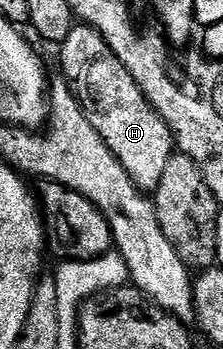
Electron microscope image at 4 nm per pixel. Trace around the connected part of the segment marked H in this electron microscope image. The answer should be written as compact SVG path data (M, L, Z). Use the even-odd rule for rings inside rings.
M85 24L75 25L74 30L60 44L62 50L62 74L74 92L82 111L88 116L92 128L100 132L100 140L120 160L124 172L143 192L158 189L168 160L176 153L174 133L158 115L156 108L146 98L142 90L132 80L132 72L120 64L120 60L108 48L102 34Z

